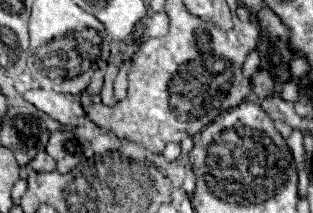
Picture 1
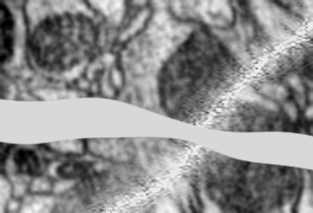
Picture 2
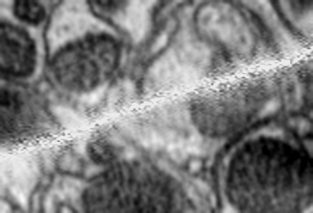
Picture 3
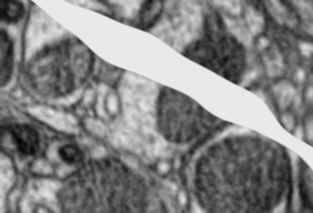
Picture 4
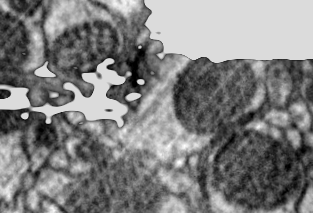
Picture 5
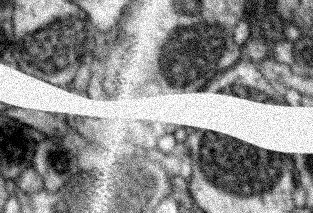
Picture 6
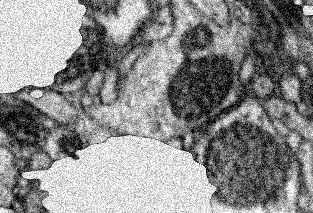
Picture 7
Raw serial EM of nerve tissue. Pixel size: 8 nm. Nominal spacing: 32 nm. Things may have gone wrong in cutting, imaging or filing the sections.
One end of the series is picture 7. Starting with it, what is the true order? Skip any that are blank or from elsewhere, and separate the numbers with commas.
7, 6, 1, 4, 3, 2, 5

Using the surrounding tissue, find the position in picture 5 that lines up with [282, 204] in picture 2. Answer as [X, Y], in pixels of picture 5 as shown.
[286, 202]

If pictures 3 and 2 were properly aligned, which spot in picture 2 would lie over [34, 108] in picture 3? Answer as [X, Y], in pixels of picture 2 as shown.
[15, 93]

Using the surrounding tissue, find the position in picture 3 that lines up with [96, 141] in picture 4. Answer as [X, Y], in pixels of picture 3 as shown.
[125, 139]

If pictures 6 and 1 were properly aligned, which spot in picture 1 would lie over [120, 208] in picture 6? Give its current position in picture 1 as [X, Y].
[126, 205]

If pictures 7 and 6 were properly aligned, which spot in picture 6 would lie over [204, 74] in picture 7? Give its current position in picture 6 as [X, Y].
[197, 39]

